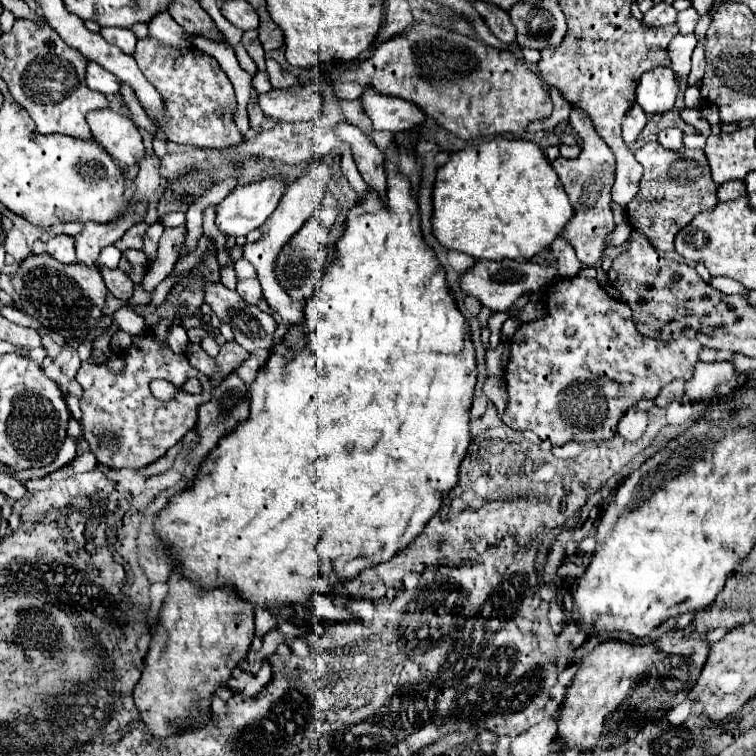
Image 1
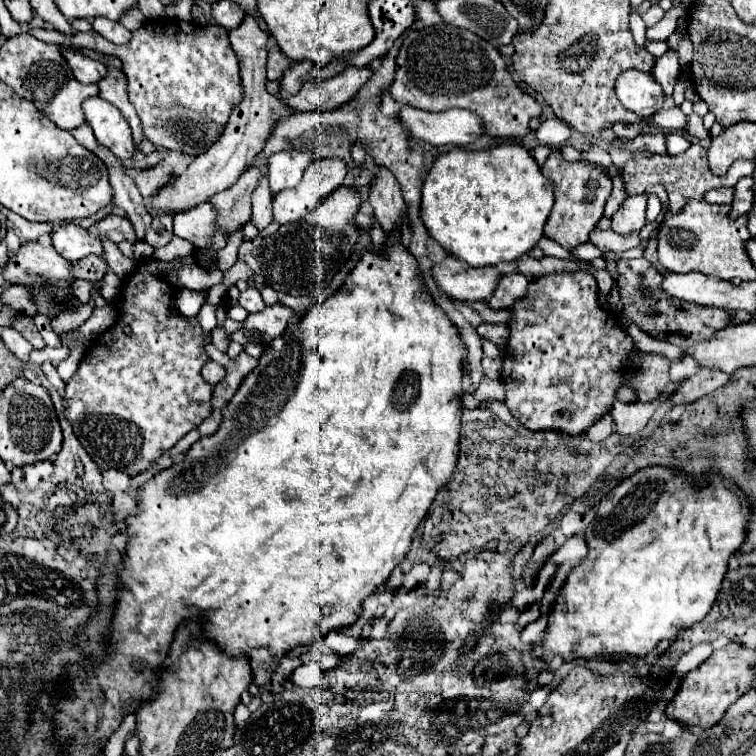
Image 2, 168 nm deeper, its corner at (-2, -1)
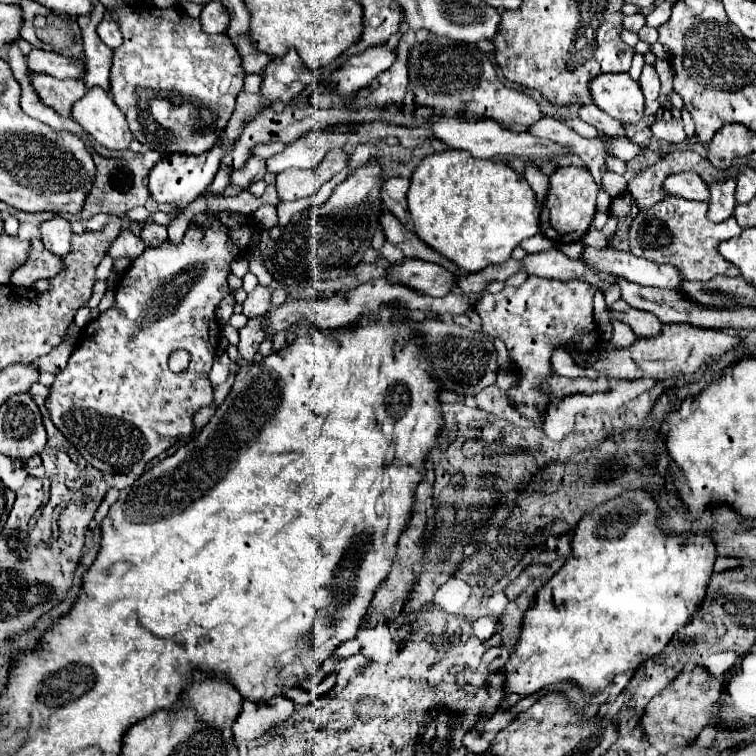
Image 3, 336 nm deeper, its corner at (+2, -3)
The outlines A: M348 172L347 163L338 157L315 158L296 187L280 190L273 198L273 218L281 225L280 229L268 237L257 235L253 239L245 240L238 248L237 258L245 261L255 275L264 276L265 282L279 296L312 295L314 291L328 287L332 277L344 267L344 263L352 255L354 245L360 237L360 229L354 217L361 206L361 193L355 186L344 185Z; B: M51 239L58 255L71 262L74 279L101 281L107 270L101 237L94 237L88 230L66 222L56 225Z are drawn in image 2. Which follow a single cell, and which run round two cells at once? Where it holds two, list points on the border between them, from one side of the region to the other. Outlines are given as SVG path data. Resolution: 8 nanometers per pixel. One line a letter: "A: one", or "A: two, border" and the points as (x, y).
A: two, border (343, 185), (335, 188), (302, 219), (286, 222), (281, 226)
B: two, border (103, 259), (95, 254), (88, 254), (71, 262)

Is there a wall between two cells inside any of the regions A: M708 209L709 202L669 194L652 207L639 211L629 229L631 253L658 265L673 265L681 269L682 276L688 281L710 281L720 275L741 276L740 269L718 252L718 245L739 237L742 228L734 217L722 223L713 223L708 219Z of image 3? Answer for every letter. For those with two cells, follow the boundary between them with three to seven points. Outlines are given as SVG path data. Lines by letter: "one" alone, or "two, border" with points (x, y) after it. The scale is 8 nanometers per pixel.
A: one

